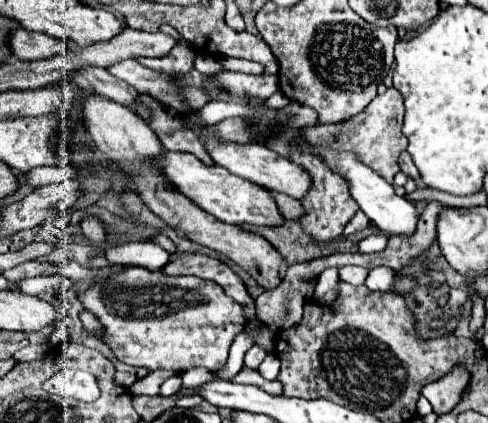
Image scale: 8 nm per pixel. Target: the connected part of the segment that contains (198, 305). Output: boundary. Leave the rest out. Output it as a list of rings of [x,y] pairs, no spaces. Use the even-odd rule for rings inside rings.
[[[125,267],[123,273],[107,281],[93,283],[81,295],[81,303],[87,311],[101,319],[105,329],[103,341],[113,349],[117,359],[133,367],[147,367],[151,371],[185,371],[193,367],[217,371],[227,363],[233,337],[245,329],[243,305],[233,301],[221,285],[197,277],[169,277],[161,275],[161,271],[145,271],[141,267]]]

